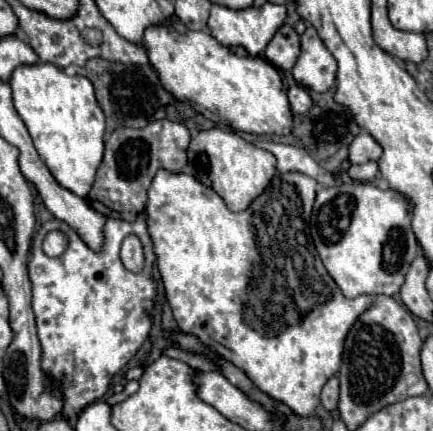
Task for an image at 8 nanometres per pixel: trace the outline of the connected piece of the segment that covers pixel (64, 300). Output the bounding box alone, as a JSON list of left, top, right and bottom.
[29,215,155,415]

